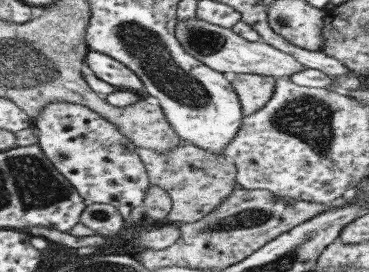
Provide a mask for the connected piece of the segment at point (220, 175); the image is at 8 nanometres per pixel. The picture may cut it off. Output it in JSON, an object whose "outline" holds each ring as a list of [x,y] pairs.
{"outline":[[[184,143],[167,152],[137,147],[145,166],[149,184],[162,188],[170,195],[173,207],[168,223],[193,223],[210,214],[235,189],[236,165],[224,155],[215,155],[194,144]]]}

